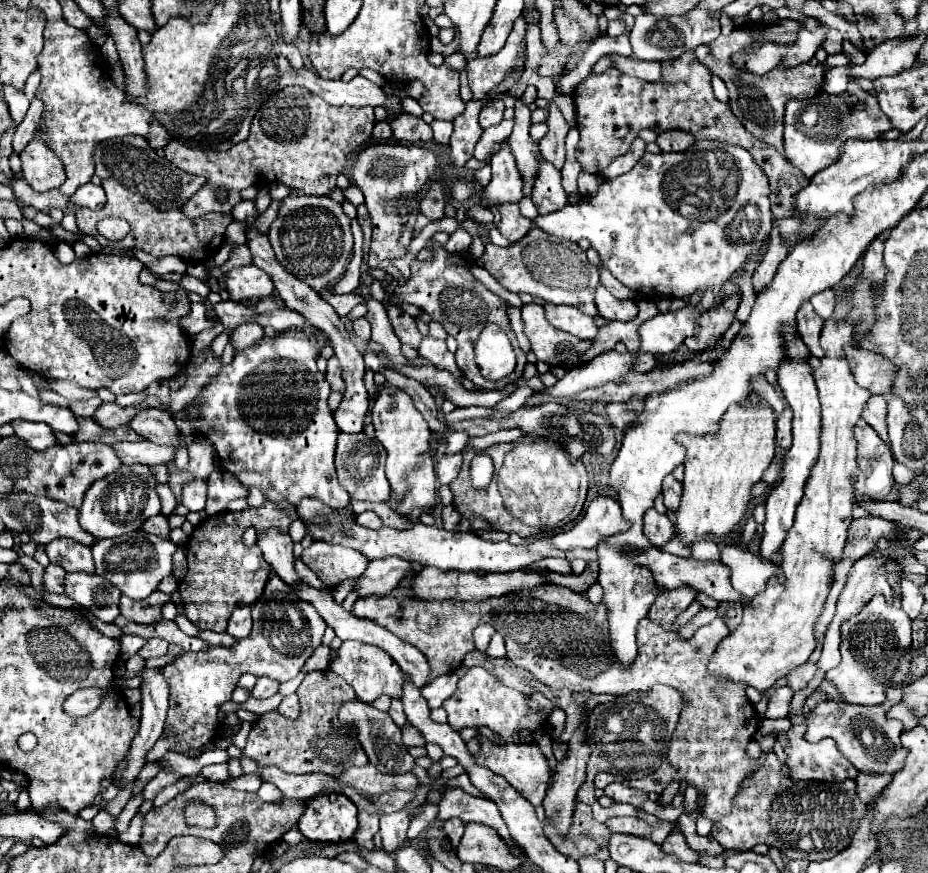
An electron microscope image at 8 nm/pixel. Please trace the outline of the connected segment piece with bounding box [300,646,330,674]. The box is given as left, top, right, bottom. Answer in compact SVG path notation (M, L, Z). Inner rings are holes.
M318 646L318 648L312 652L312 656L304 662L304 666L302 666L300 672L308 674L308 672L312 672L312 670L326 670L326 668L328 668L328 656L330 656L330 648L328 648L328 646Z

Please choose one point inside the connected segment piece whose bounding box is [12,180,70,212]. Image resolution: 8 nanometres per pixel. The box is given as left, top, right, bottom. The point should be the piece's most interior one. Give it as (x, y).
(53, 198)

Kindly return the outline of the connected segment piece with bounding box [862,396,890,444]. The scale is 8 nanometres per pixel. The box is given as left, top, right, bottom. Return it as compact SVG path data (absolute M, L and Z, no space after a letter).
M870 396L870 402L866 404L866 410L862 412L862 418L878 432L878 436L890 444L888 428L886 428L886 396Z

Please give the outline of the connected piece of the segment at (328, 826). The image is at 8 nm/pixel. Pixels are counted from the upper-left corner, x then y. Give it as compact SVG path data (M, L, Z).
M328 794L326 798L318 798L316 796L314 802L310 802L310 810L306 810L306 814L302 814L302 818L298 820L298 828L312 842L328 842L328 844L334 842L334 844L340 844L340 842L352 840L356 830L358 830L356 806L344 794Z

